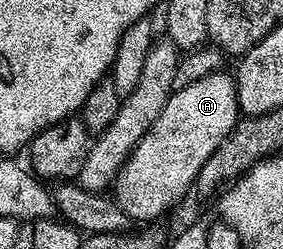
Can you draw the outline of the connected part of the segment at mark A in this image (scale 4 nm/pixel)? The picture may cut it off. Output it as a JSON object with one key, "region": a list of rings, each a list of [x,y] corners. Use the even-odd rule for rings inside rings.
{"region":[[[214,69],[207,77],[201,77],[199,81],[191,81],[191,85],[179,87],[170,95],[167,105],[163,105],[163,113],[155,117],[155,125],[143,133],[139,145],[127,157],[127,161],[117,174],[117,179],[111,188],[113,202],[127,213],[130,221],[136,221],[141,225],[149,225],[160,215],[165,215],[185,194],[194,190],[199,173],[203,165],[207,165],[207,157],[223,145],[223,141],[235,129],[239,118],[237,106],[237,84],[232,74],[224,75],[224,70]]]}

